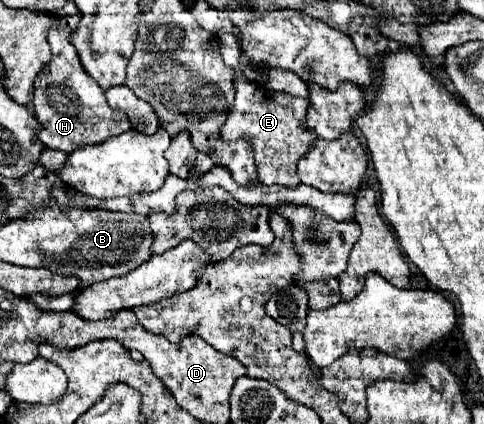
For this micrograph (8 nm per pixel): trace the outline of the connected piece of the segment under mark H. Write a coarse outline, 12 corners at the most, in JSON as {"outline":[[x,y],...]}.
{"outline":[[68,24],[34,82],[40,140],[62,152],[130,130],[82,68]]}

